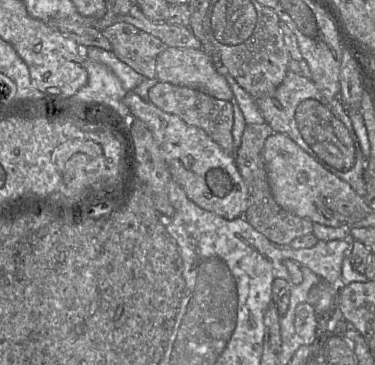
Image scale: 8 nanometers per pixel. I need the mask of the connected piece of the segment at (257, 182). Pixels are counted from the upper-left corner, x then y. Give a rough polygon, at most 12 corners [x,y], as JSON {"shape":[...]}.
{"shape":[[266,122],[247,124],[236,165],[246,184],[243,217],[272,243],[290,245],[313,222],[272,196],[263,147]]}

